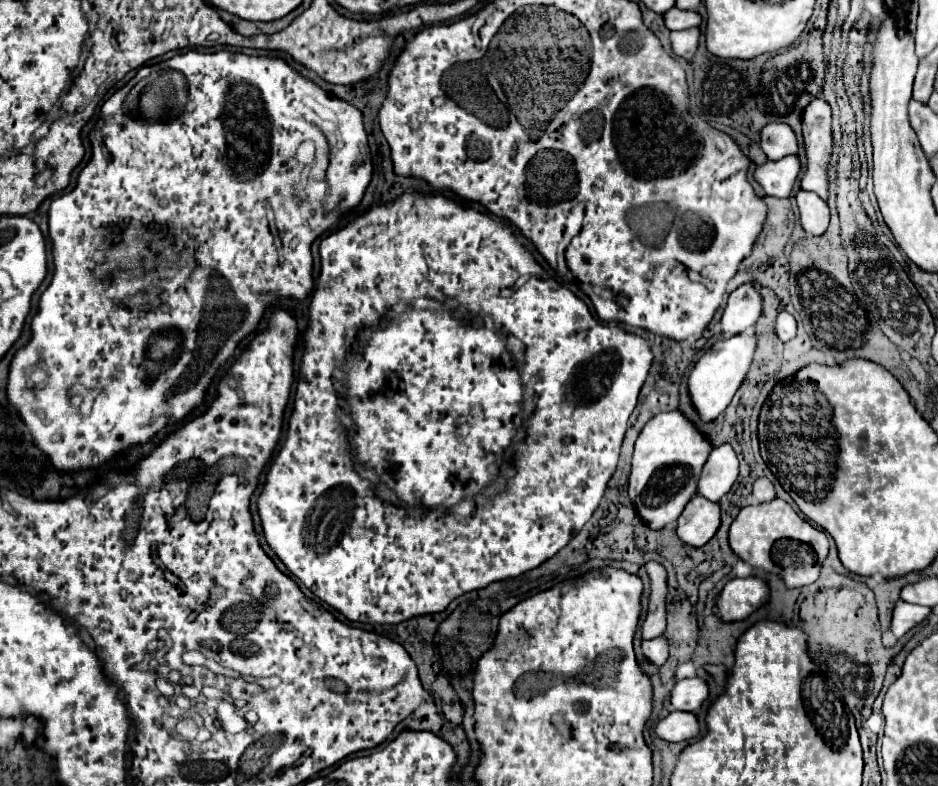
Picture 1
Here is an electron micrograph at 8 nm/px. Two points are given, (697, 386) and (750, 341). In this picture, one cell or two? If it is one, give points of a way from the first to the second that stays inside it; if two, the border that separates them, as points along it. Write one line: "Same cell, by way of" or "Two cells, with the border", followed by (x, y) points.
Same cell, by way of (726, 370)

